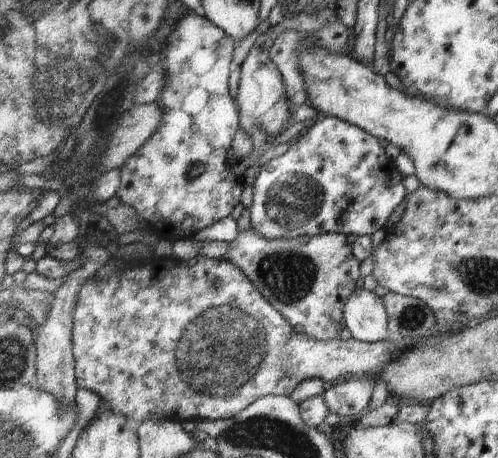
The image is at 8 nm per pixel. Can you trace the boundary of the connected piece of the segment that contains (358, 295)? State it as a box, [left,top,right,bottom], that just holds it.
[341,288,391,343]

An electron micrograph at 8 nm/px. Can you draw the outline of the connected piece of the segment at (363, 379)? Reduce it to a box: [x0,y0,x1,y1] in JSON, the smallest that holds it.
[321,373,375,418]

